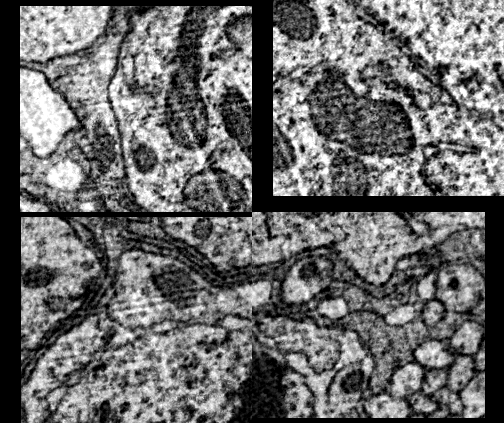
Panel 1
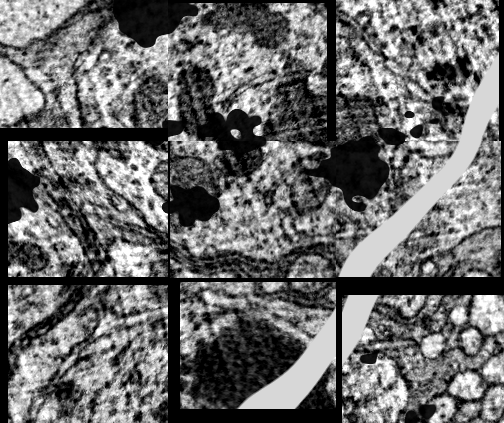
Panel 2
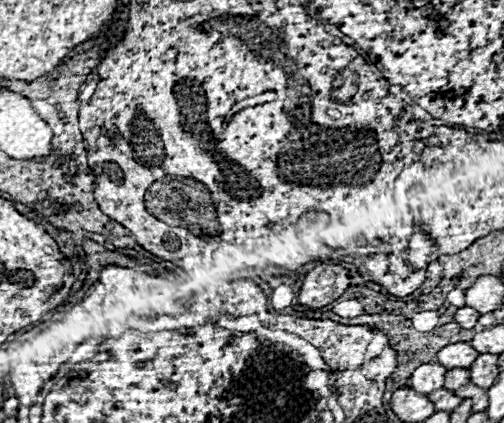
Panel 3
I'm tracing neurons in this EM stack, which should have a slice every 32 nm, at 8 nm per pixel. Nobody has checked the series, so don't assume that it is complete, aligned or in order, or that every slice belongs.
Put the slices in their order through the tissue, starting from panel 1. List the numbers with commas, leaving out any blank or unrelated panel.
1, 2, 3

